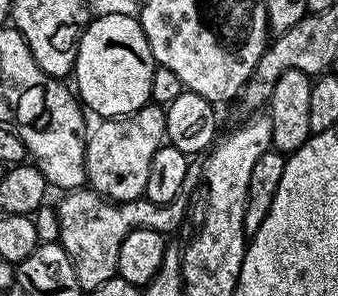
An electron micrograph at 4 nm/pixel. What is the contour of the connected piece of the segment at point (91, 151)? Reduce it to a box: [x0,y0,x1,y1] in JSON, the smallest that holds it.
[84,105,165,203]

